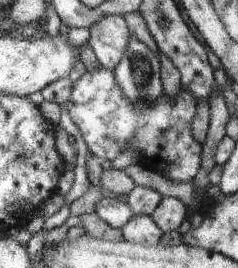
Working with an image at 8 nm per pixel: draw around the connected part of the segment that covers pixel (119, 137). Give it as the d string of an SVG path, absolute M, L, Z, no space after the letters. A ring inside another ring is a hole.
M100 66L94 71L84 73L80 79L73 85L72 95L66 103L67 110L73 123L78 127L82 134L89 152L94 154L101 161L112 161L114 157L118 157L124 149L132 149L138 155L139 163L144 157L152 157L158 160L160 164L160 172L164 177L168 177L176 183L190 183L197 178L197 174L201 171L202 156L204 146L196 143L196 139L192 137L192 121L194 113L196 113L197 99L186 89L176 95L176 97L166 97L162 95L160 99L154 101L153 107L150 103L142 101L142 103L131 103L120 91L116 79L114 79L114 71L104 69Z

